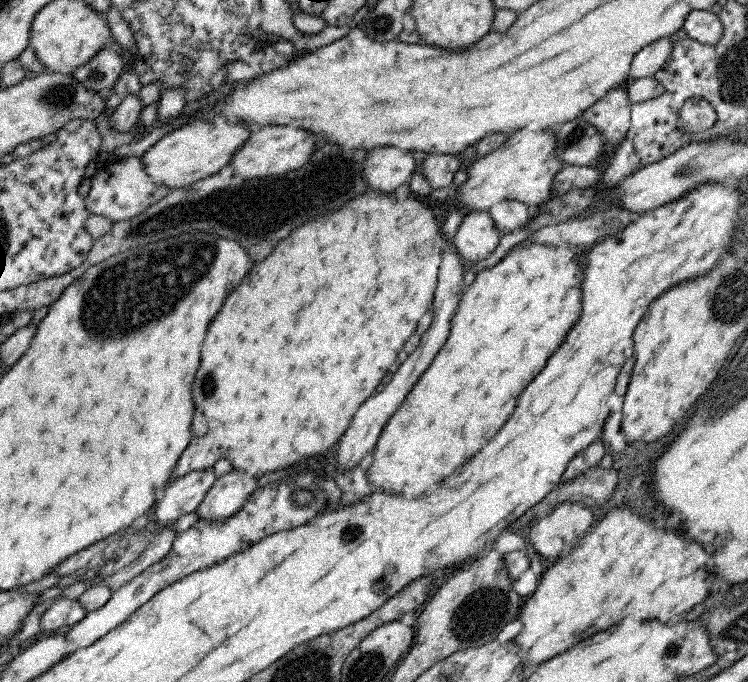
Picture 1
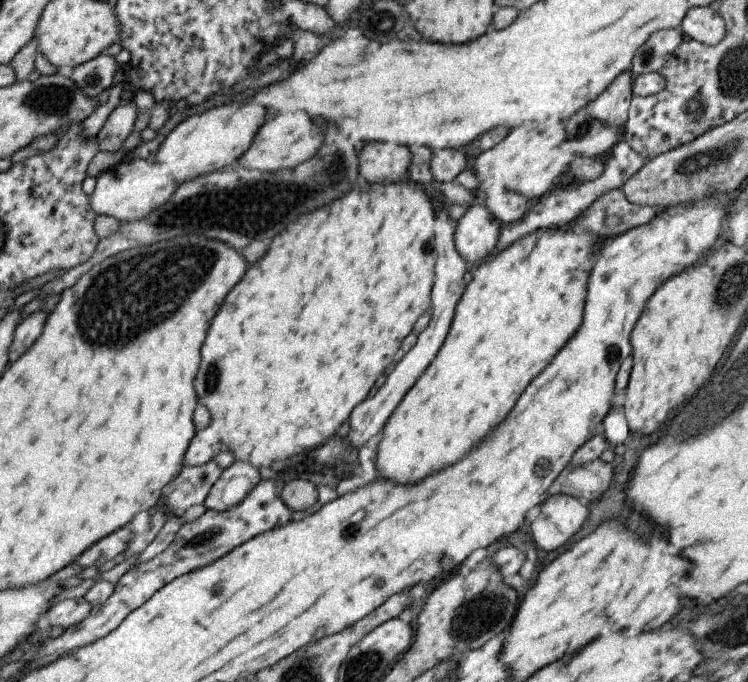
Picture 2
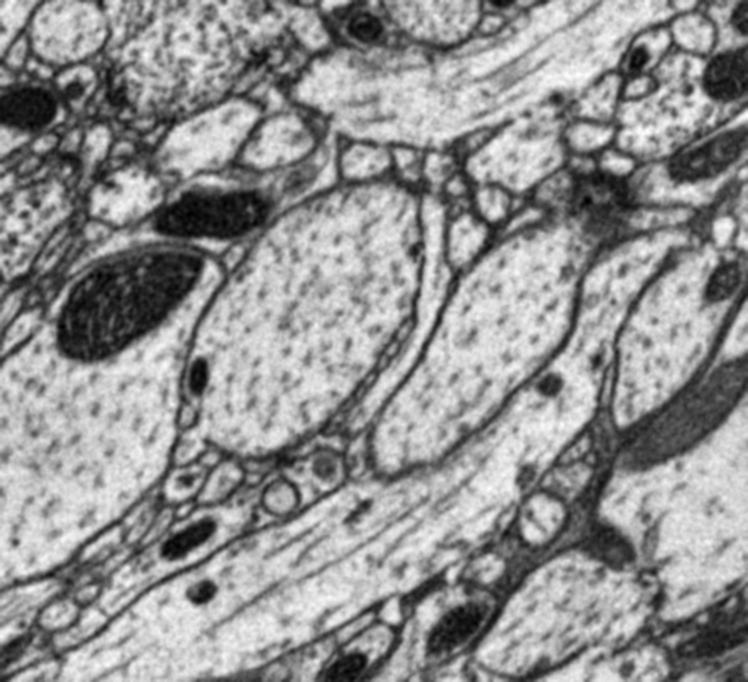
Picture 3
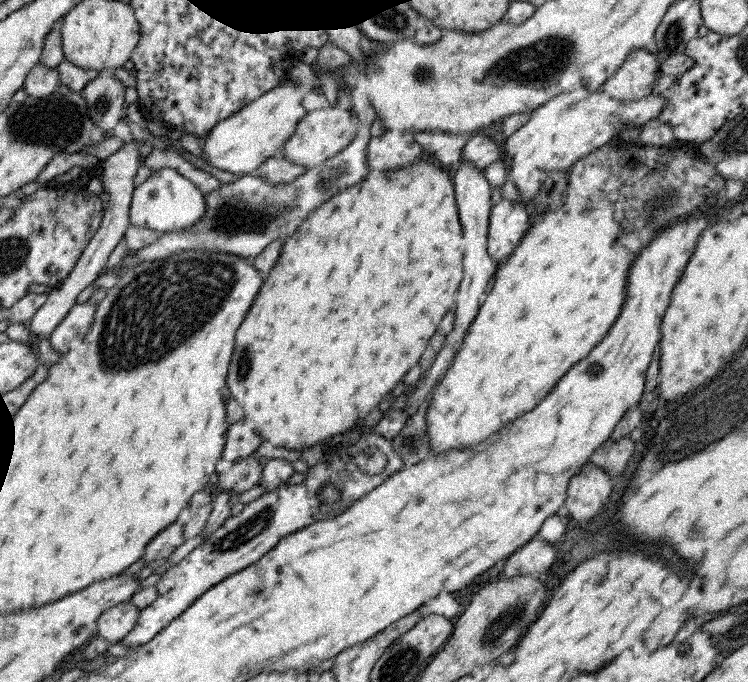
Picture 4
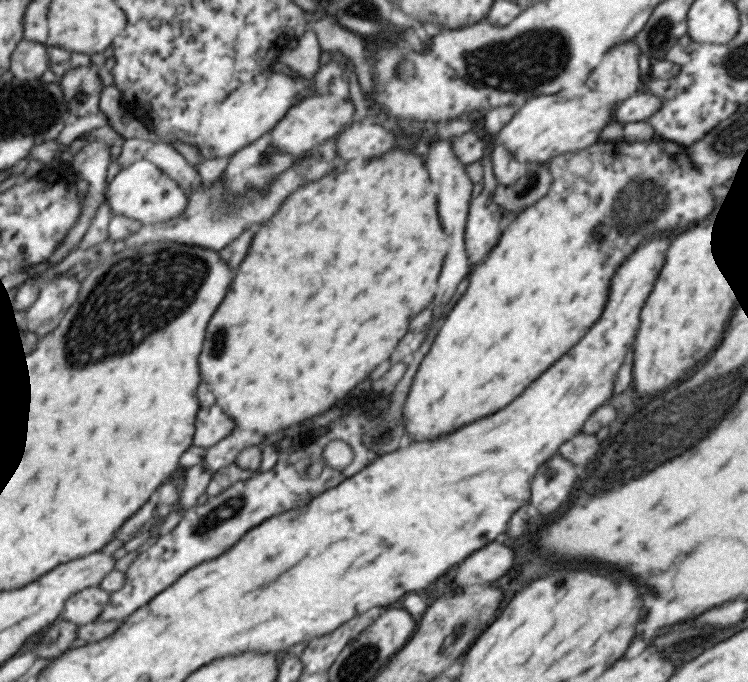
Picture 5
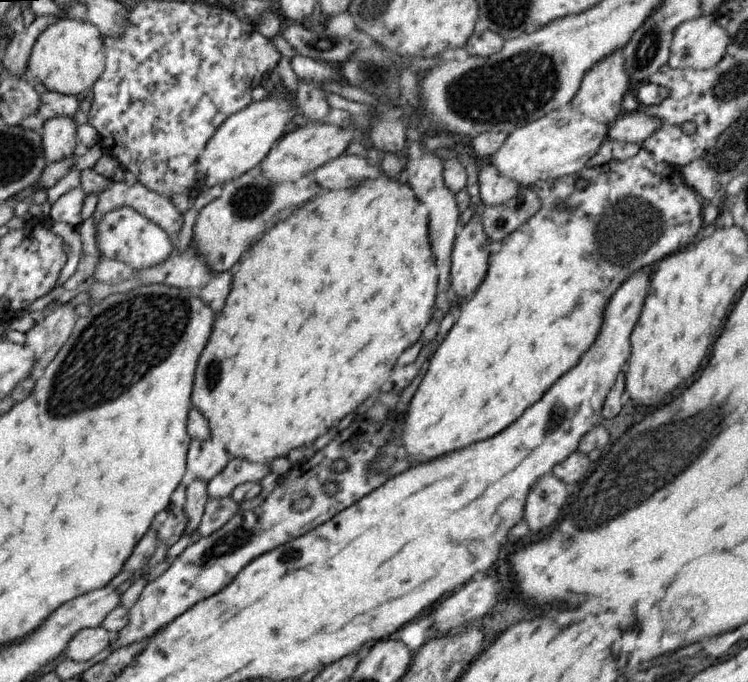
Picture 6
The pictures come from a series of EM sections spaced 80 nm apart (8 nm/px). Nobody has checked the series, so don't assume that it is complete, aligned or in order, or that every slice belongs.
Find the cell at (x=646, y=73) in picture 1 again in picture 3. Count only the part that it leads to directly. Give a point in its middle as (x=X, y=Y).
(x=649, y=47)

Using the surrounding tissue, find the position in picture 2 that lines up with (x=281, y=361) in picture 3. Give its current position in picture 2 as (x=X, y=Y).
(x=296, y=355)

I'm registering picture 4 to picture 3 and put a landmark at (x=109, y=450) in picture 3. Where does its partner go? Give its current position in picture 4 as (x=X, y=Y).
(x=157, y=456)

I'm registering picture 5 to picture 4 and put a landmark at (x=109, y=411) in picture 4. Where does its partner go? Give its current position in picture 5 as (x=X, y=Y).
(x=78, y=398)

